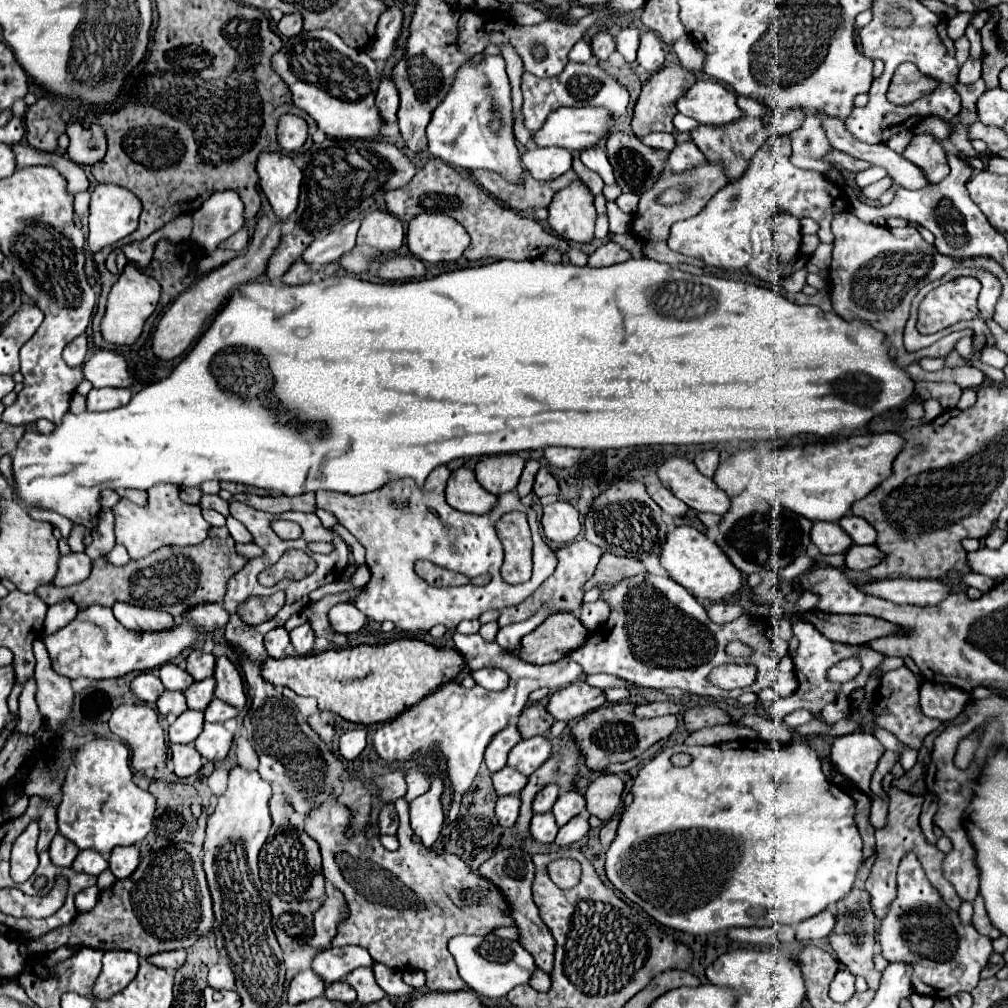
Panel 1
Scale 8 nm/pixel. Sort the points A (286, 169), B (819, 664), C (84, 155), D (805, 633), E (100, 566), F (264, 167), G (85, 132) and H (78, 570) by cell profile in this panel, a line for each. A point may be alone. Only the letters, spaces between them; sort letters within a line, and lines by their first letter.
A F
B D
C G
E
H

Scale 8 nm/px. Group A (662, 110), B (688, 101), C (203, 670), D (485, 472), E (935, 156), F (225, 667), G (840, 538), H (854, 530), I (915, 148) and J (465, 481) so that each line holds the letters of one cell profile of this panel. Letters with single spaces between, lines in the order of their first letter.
A
B
C
D
E I
F
G
H
J

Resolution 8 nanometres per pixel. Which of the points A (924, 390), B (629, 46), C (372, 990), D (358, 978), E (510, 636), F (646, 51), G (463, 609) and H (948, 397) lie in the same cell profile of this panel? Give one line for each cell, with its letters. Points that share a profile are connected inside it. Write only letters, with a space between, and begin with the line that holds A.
A H
B
C D
E
F
G

